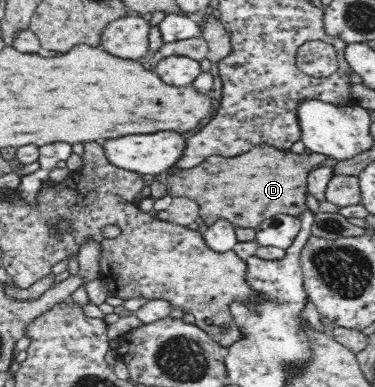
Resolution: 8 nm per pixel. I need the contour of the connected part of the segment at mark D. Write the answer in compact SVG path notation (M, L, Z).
M261 143L236 157L210 156L192 169L182 169L180 174L168 176L166 183L173 197L186 197L198 203L199 216L207 226L224 218L235 228L255 229L274 214L298 217L306 210L307 177L320 163L332 163L332 158L319 153L295 154Z

